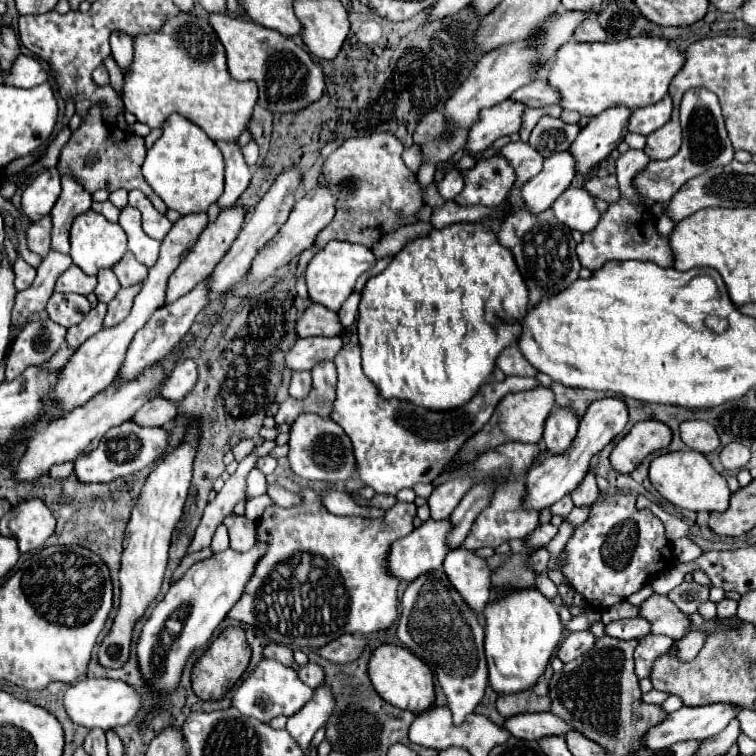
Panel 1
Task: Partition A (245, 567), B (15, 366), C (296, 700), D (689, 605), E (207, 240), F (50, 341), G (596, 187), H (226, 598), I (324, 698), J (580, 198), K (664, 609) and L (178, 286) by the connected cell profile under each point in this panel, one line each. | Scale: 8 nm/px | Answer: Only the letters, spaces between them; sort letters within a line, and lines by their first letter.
A H
B F
C
D
E L
G
I
J
K

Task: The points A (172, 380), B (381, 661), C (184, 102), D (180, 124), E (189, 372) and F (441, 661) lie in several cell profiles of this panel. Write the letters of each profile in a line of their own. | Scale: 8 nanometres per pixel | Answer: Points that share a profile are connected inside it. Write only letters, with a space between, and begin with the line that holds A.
A E
B
C
D
F

